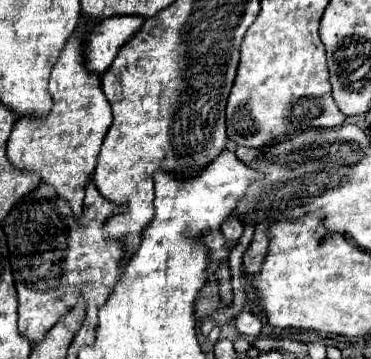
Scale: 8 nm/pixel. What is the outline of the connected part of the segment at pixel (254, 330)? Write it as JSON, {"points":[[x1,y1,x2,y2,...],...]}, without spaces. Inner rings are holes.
{"points":[[243,311,241,315,237,315,235,325,239,333,249,335,249,337,257,337,261,333,261,319,249,311]]}

